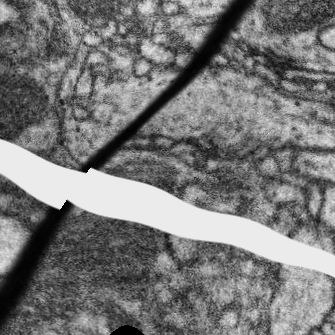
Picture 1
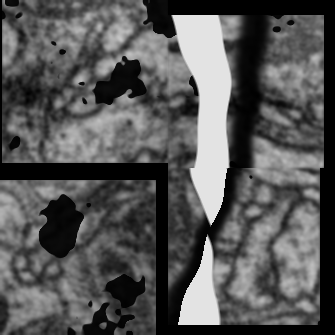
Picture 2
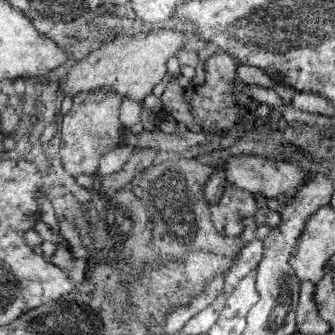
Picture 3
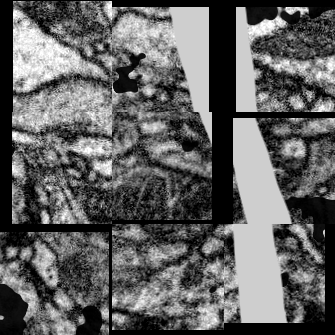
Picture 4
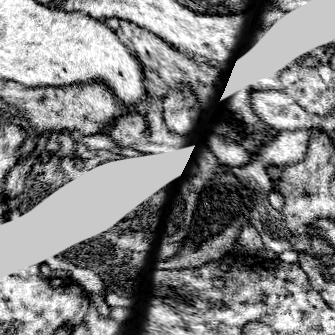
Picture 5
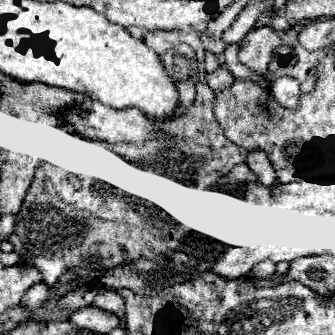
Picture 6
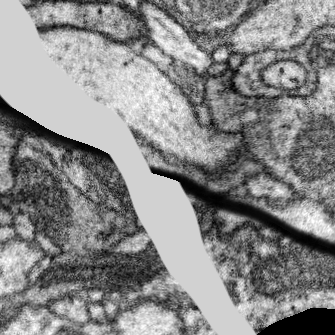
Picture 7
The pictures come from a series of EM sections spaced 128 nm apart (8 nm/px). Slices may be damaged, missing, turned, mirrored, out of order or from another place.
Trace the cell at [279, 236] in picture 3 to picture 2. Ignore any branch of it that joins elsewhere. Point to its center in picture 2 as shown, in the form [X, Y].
[252, 287]

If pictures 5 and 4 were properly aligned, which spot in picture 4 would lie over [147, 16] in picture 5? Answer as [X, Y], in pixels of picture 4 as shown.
[116, 50]

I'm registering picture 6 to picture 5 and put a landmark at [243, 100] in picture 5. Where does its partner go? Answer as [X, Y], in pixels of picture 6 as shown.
[271, 89]

